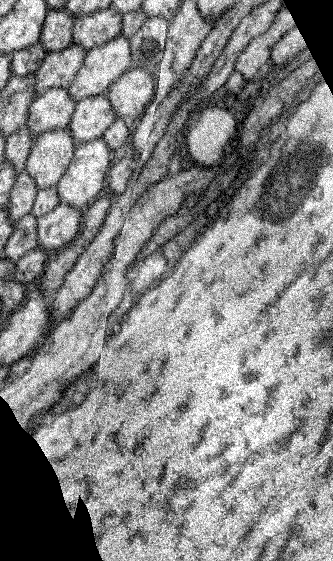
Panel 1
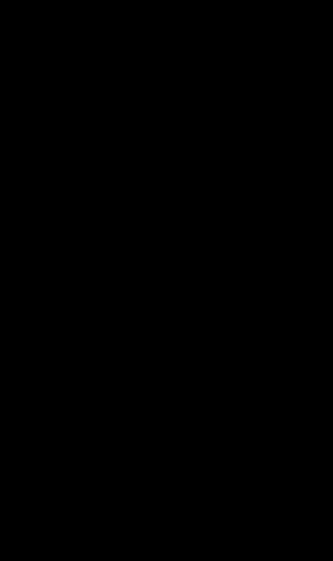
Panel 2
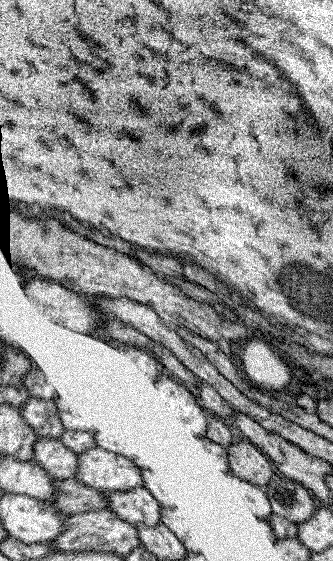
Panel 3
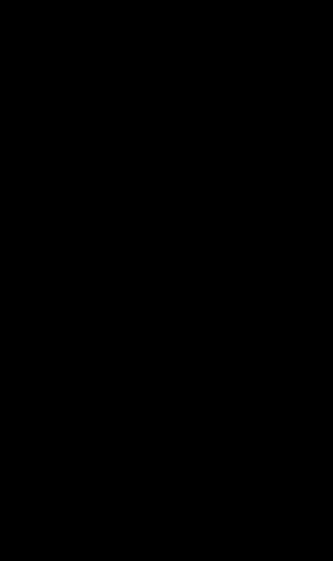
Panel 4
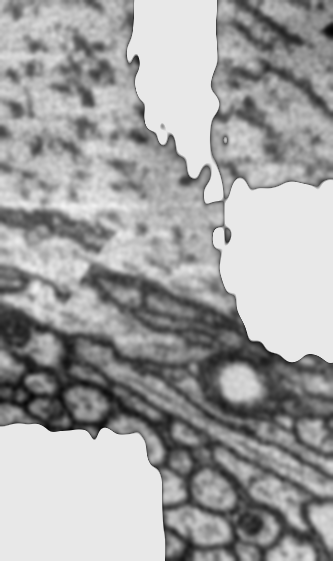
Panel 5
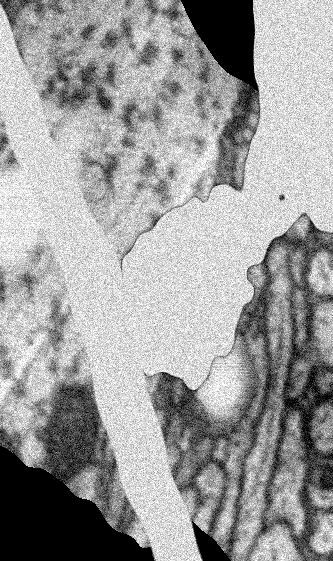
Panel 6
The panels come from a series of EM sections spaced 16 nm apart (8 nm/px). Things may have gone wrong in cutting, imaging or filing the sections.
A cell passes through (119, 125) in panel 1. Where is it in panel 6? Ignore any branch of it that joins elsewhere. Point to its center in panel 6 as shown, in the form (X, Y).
(325, 381)

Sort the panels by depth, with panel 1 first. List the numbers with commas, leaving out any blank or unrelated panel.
1, 3, 5, 6

